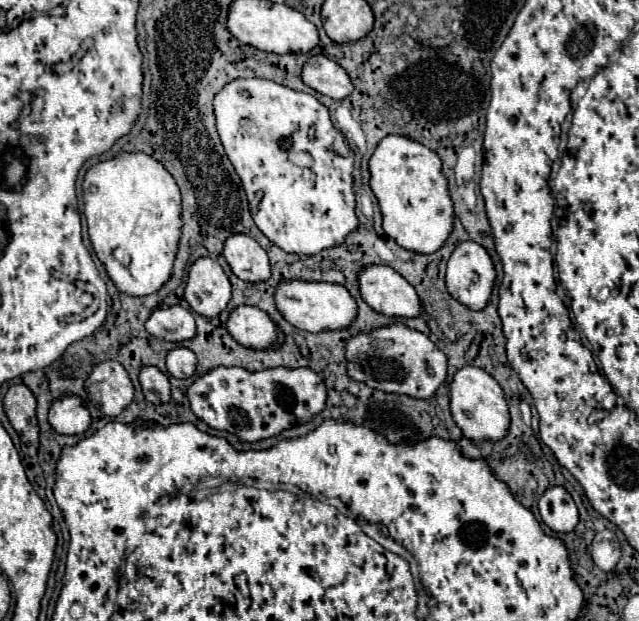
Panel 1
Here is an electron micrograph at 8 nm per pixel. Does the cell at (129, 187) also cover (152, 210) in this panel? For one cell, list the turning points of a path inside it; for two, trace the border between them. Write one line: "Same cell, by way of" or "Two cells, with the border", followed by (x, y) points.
Same cell, by way of (137, 200)

